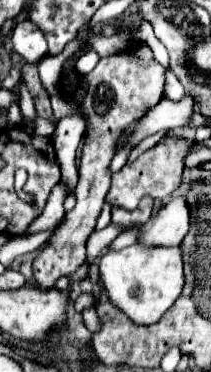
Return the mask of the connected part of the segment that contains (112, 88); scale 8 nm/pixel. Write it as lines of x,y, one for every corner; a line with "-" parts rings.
143,46
137,50
137,54
131,54
131,56
119,54
119,56
101,58
95,70
87,74
89,86
87,86
87,96
81,106
77,106
73,100
65,100
63,94
51,96
53,116
59,120
71,114
83,114
87,122
87,134
85,134
85,148
83,148
83,156
79,164
79,184
75,188
77,204
71,212
65,214
59,228
51,234
47,248
43,248
33,262
33,278
35,278
37,288
51,290
59,276
71,276
83,264
87,238
93,232
93,226
101,214
101,206
105,202
105,196
111,184
109,162
115,154
113,138
121,134
123,126
139,120
147,108
155,106
163,98
163,82
165,82
165,68
157,64
153,60
151,50

